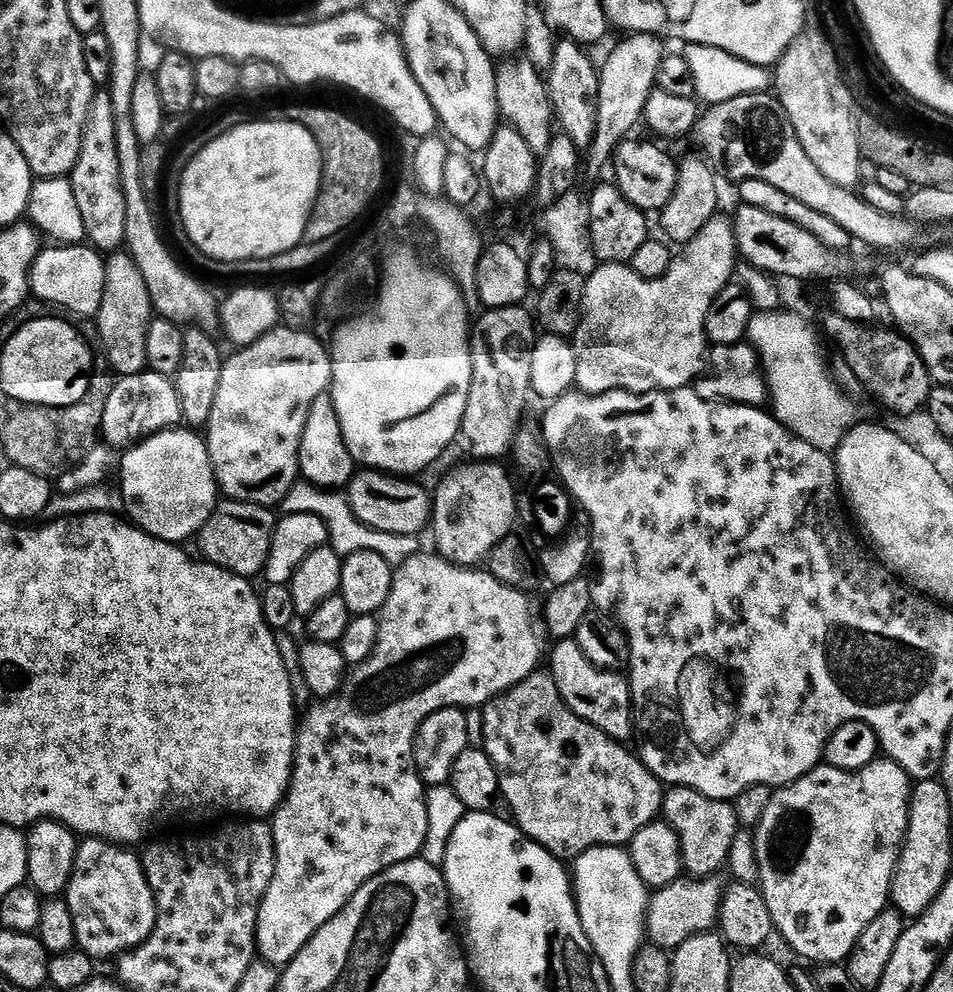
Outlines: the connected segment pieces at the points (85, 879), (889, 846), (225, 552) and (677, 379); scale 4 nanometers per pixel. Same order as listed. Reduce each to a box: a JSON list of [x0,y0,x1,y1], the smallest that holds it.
[[66,838,156,960],[754,758,913,965],[199,500,278,577],[574,214,738,396]]

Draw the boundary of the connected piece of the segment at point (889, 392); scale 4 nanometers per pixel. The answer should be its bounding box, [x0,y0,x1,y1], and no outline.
[835,323,934,414]

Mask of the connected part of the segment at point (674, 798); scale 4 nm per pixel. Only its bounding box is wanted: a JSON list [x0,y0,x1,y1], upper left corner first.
[662,786,742,877]

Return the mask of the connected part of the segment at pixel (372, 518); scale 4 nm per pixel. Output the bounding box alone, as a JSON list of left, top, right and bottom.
[346,470,432,537]

